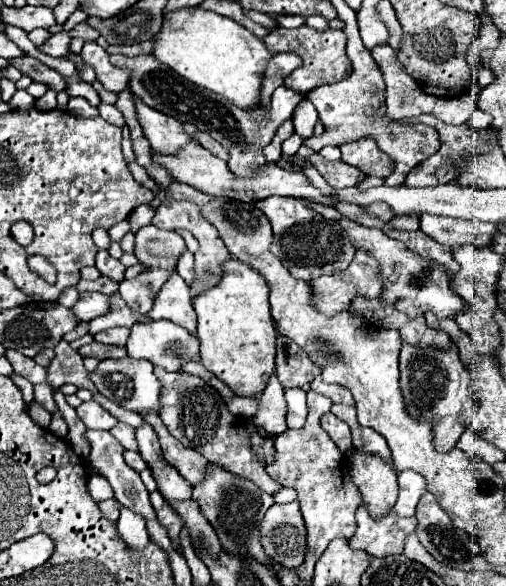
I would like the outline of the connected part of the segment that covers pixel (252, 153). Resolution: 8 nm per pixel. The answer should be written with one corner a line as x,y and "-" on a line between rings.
114,54
114,56
110,56
110,62
118,68
130,70
130,82
128,82
130,90
134,94
138,94
142,98
142,102
146,102
150,108
160,110
168,116
174,116
180,122
190,122
200,132
206,132
216,142
220,142
230,154
228,168
238,178
250,178
250,176
258,174
260,166
268,164
264,154
260,154
262,148
272,140
274,130
278,130
278,126
284,120
292,118
292,112
294,112
296,104
304,98
304,94
298,94
298,92
294,92
286,86
280,86
272,94
270,110
264,110
264,108
242,110
242,108
234,106
230,100
222,98
220,94
204,90
204,88
192,84
190,80
178,76
170,66
158,62
152,54
134,56
134,58

